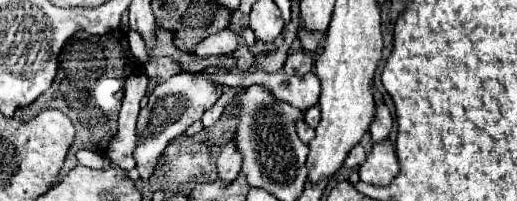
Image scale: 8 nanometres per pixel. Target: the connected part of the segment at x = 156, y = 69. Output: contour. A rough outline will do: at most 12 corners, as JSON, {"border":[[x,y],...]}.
{"border":[[151,58],[143,70],[149,80],[165,82],[181,70],[173,58]]}

